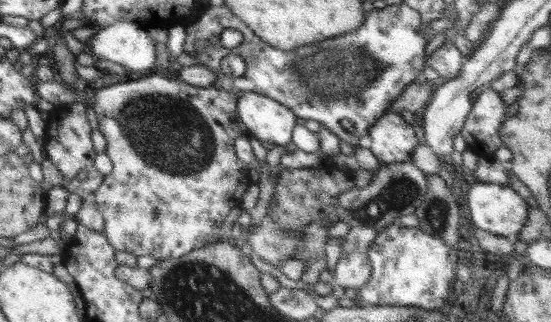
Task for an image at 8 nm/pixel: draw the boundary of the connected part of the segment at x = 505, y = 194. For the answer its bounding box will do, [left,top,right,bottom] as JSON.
[468,182,529,238]

